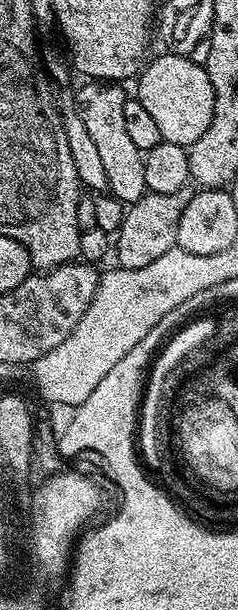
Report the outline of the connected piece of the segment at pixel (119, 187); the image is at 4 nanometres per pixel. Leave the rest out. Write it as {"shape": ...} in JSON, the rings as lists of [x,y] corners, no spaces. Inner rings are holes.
{"shape":[[[90,84],[82,102],[80,98],[80,113],[95,147],[100,151],[100,160],[104,164],[104,172],[108,175],[109,193],[123,204],[131,204],[140,201],[148,191],[144,180],[144,152],[136,148],[126,130],[124,104],[128,94],[127,91],[122,91],[122,88],[118,84]]]}

